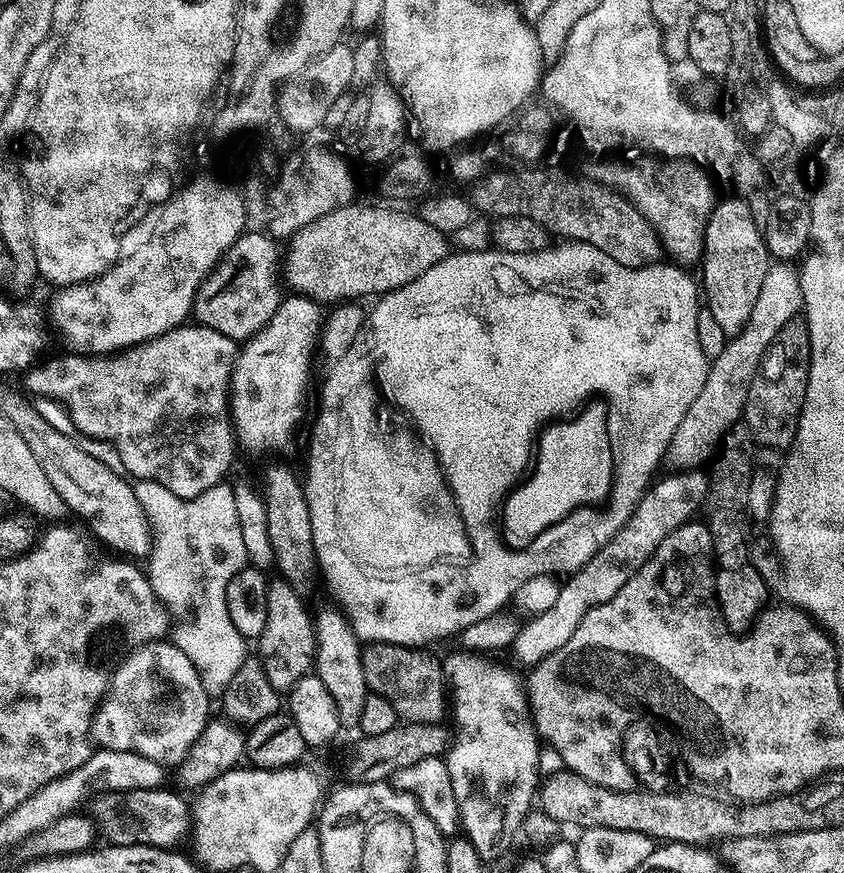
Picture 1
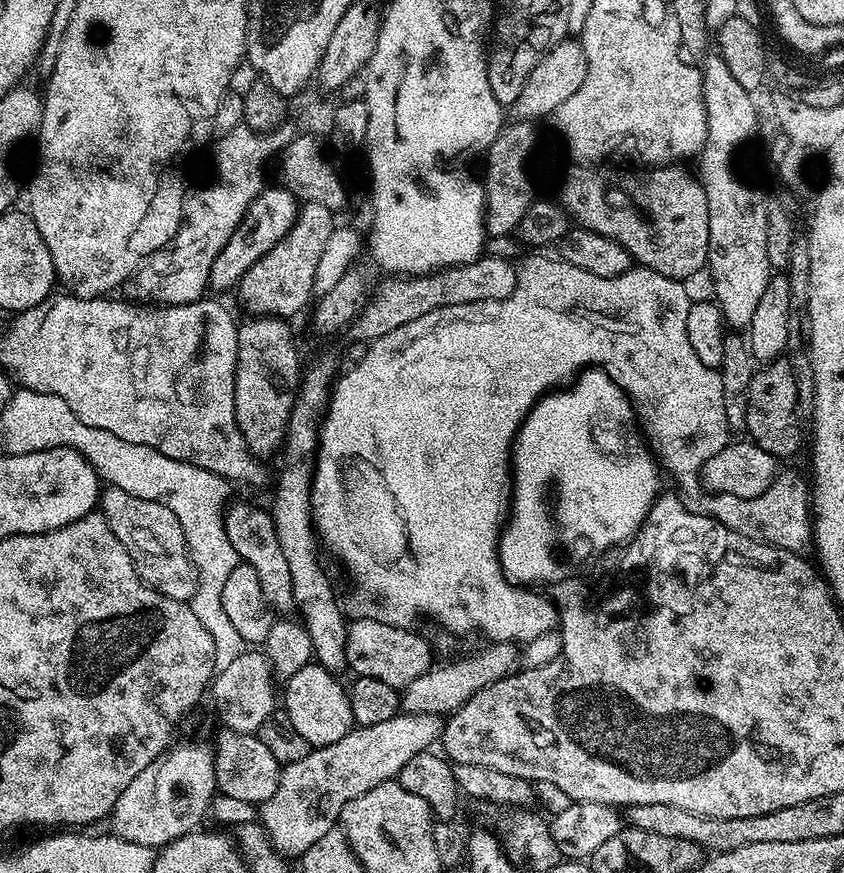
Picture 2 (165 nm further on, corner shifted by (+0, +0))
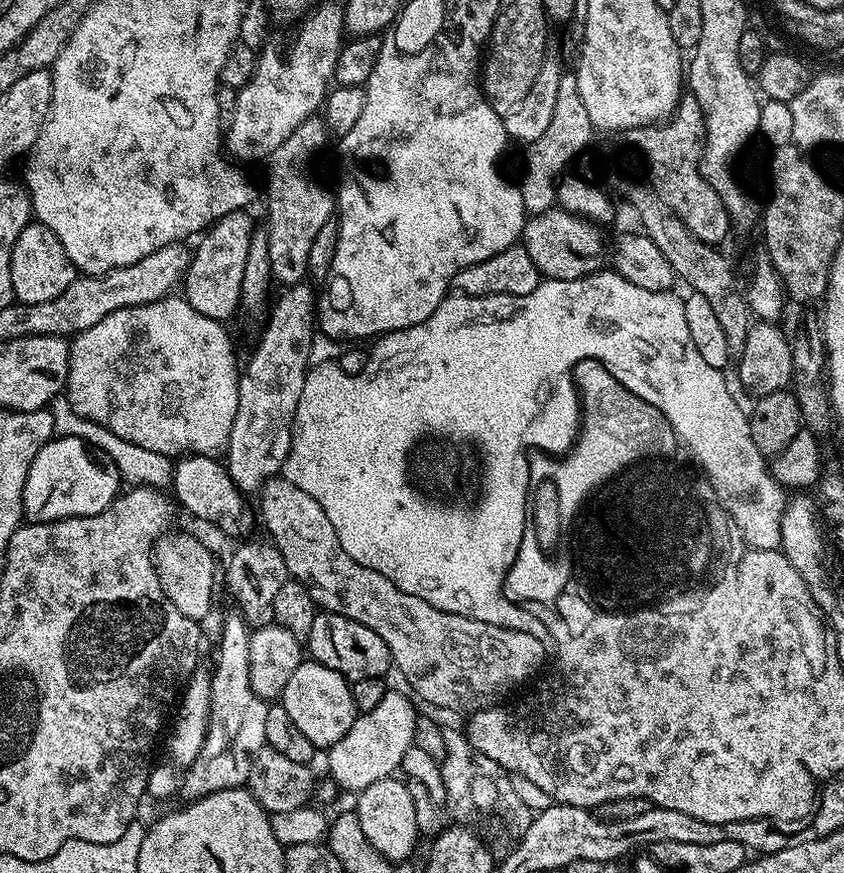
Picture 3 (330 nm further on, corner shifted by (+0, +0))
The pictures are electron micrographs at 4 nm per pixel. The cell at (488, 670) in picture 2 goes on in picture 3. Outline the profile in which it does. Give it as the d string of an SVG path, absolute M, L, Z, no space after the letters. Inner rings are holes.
M388 690L382 702L374 707L374 710L359 713L354 726L350 726L350 730L346 730L346 734L342 734L342 738L338 738L338 742L334 742L334 746L327 749L328 772L332 775L331 783L337 789L345 788L346 791L352 792L351 794L358 794L363 788L370 786L370 782L389 779L395 773L392 771L400 768L406 750L413 747L417 717L418 712L412 709L411 702L402 693Z

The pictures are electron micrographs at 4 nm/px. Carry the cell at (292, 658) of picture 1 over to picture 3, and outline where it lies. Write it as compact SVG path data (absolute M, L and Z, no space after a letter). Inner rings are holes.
M181 455L172 469L170 492L175 503L183 511L185 508L190 515L201 516L206 523L221 528L226 535L244 538L251 533L248 531L252 528L252 516L254 520L253 505L252 508L248 505L249 497L240 491L240 487L230 478L227 467L219 459L210 456Z

